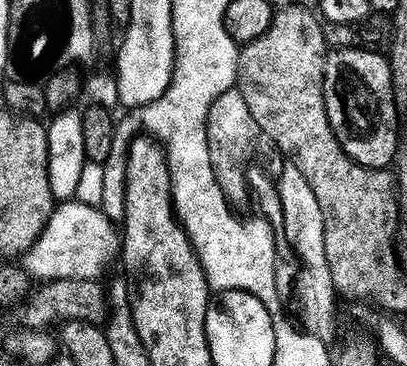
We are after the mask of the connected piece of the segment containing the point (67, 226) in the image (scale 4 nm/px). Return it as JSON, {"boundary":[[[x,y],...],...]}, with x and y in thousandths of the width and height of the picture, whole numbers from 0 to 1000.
{"boundary":[[[179,546],[140,560],[93,667],[59,697],[54,727],[98,776],[152,765],[231,770],[253,762],[265,724],[297,694],[300,639],[287,609],[265,598],[246,568]]]}

